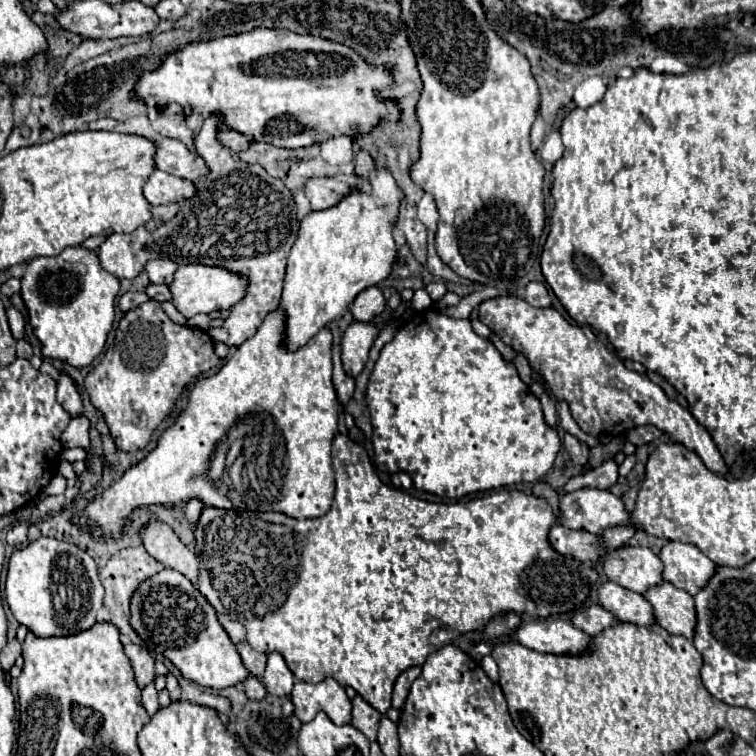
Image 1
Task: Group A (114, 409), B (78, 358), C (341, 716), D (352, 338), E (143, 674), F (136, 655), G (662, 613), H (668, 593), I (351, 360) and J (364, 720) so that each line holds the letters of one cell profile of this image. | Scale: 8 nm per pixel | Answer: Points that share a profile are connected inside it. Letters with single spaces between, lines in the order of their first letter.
A
B
C
D I
E F
G H
J

